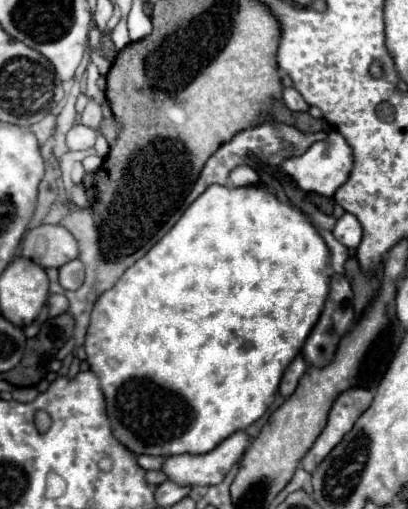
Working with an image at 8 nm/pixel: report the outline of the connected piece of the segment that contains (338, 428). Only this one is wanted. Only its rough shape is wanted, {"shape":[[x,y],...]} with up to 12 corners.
{"shape":[[347,389],[301,461],[311,473],[371,405],[373,393]]}

